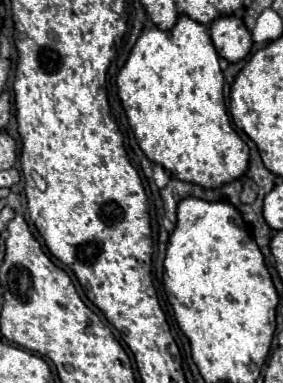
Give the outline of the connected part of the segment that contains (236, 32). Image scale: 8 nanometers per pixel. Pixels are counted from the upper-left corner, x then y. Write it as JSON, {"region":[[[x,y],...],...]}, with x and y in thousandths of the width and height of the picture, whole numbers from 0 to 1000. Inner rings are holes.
{"region":[[[770,44],[742,65],[742,97],[763,123],[763,138],[806,164],[855,159],[890,123],[883,81],[862,55],[841,44]]]}

